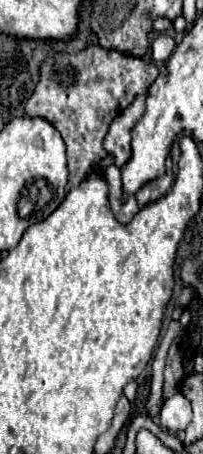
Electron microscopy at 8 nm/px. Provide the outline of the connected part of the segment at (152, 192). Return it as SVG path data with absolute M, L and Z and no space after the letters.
M169 152L165 164L167 164L167 172L163 176L147 182L143 188L137 190L135 198L137 198L139 206L145 206L145 204L157 200L159 196L163 196L171 188L171 184L173 184L173 152Z

